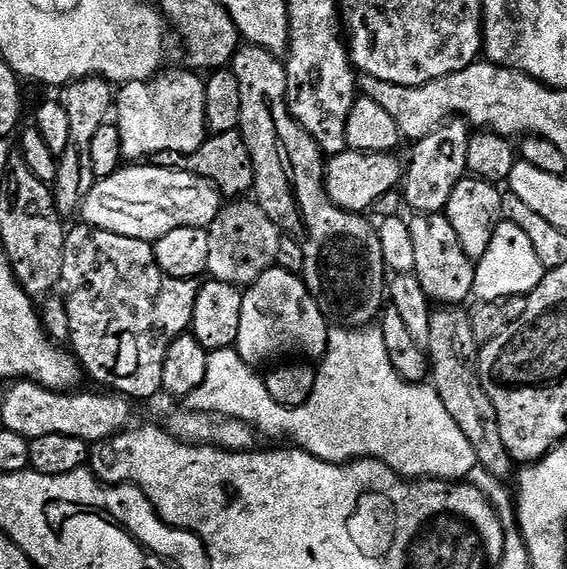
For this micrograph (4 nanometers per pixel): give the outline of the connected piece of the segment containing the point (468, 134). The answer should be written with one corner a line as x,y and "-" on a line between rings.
453,119
445,121
430,135
415,142
412,148
412,162
407,162
402,177
402,190
408,205
416,213
443,213
454,187
468,173
466,149
472,138
473,130
467,121

